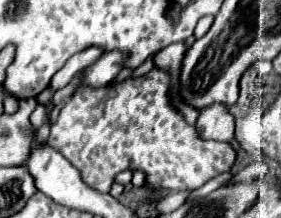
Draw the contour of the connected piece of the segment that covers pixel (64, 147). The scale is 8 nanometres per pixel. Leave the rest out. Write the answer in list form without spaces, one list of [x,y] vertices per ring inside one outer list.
[[[158,67],[150,69],[144,77],[128,77],[106,87],[78,87],[70,101],[62,107],[58,121],[52,123],[48,145],[60,151],[80,171],[82,181],[100,193],[108,193],[116,173],[126,169],[142,169],[146,173],[146,187],[152,193],[192,191],[202,187],[206,181],[230,171],[236,161],[236,153],[230,143],[202,139],[198,129],[186,123],[184,115],[170,101],[170,73]]]

